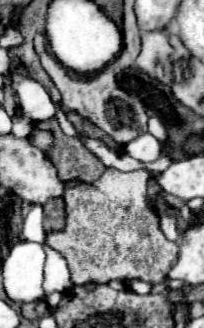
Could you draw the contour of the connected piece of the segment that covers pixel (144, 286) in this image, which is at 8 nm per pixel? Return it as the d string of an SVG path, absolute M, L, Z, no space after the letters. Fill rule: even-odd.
M142 279L122 281L122 285L124 285L124 289L132 291L132 293L138 293L138 295L146 295L146 293L150 293L152 287L154 287L154 283L150 283L150 281L142 281Z

